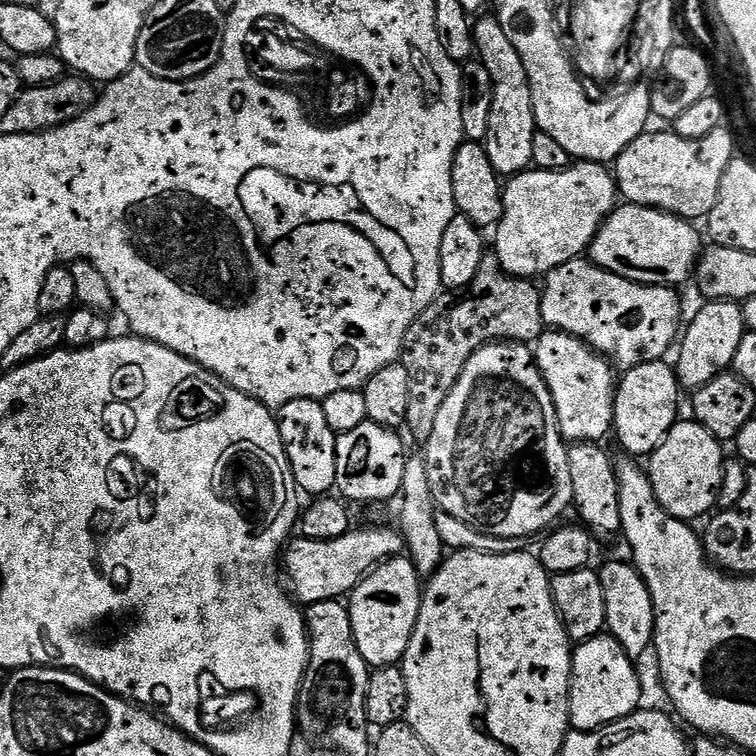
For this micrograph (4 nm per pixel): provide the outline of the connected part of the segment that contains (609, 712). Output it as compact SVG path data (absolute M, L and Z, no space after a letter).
M610 634L595 636L575 645L572 654L572 685L568 687L568 718L577 732L592 732L595 728L605 728L615 720L626 718L639 709L639 680L633 657L622 650L622 646Z

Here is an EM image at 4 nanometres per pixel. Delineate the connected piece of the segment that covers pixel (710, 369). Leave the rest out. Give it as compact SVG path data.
M709 300L701 303L696 317L687 321L678 340L680 357L674 360L676 378L681 389L695 390L706 386L716 376L729 371L734 362L734 354L738 354L738 346L745 334L744 310L739 303L731 300Z

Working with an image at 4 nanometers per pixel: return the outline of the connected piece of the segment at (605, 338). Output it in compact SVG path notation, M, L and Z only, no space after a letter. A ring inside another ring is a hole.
M581 258L566 262L548 273L542 284L540 305L542 318L549 329L577 336L617 369L627 370L646 362L664 360L671 348L673 351L682 332L682 320L680 324L680 300L672 292L675 291L668 286L636 284Z

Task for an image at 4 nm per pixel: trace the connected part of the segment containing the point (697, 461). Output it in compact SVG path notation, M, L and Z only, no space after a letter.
M681 419L668 431L668 437L647 461L646 471L663 508L674 518L696 522L699 516L707 517L717 507L716 495L720 492L726 453L710 430L697 424L695 419L687 419Z

